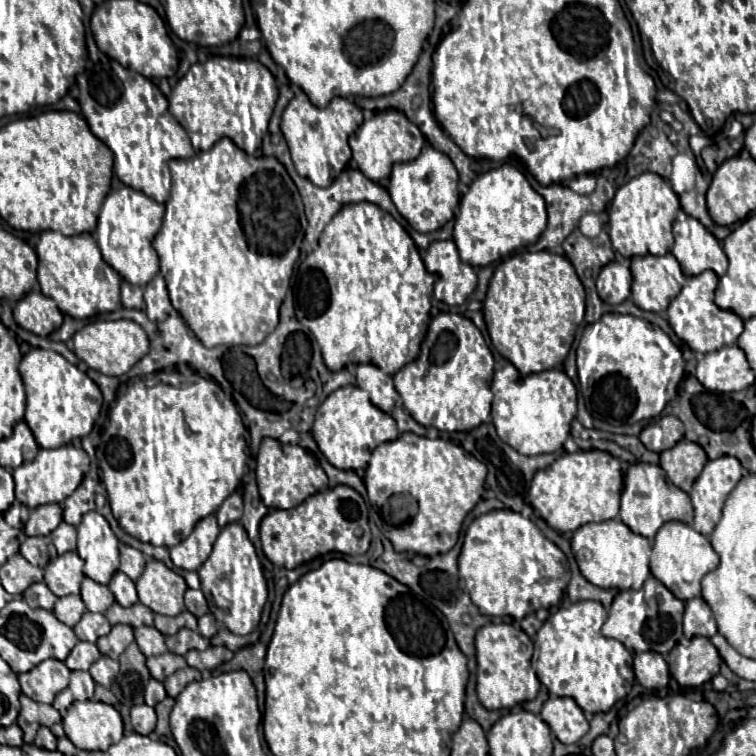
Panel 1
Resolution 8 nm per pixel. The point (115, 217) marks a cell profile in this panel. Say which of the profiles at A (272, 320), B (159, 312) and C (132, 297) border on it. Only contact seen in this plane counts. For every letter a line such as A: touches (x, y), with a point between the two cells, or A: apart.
A: touches (158, 231)
B: touches (149, 280)
C: touches (133, 284)

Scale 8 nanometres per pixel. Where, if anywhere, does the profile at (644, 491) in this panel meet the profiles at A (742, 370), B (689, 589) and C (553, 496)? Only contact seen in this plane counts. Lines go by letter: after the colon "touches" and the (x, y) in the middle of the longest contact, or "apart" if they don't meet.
A: apart
B: touches (666, 522)
C: touches (619, 503)

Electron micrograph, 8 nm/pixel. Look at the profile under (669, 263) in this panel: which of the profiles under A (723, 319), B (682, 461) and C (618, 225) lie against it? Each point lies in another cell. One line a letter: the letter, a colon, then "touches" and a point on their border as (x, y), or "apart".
A: touches (677, 294)
B: apart
C: touches (650, 254)

